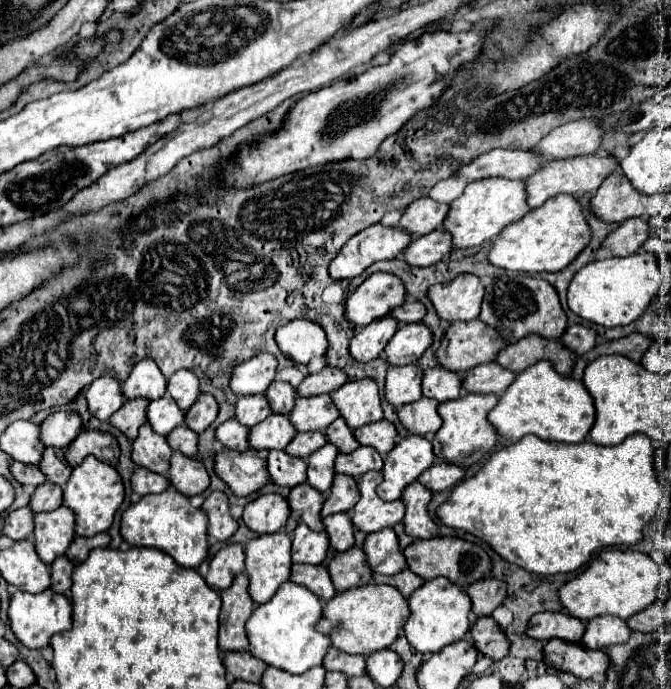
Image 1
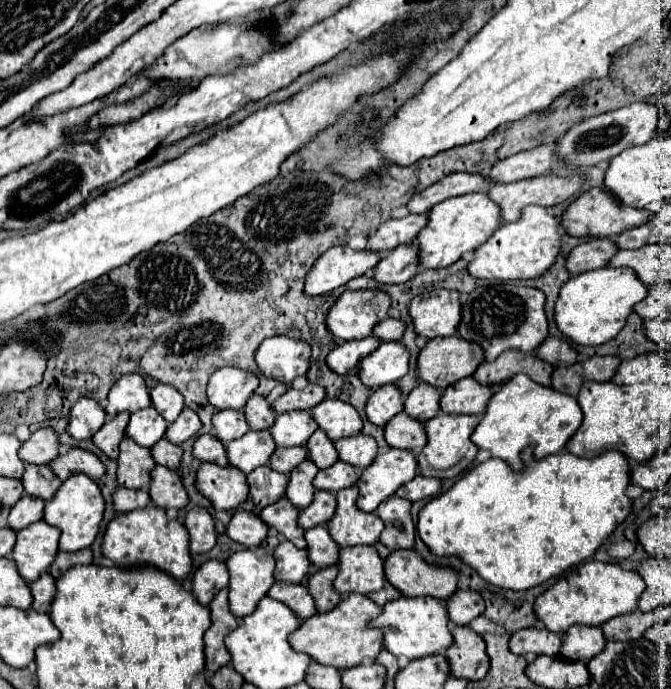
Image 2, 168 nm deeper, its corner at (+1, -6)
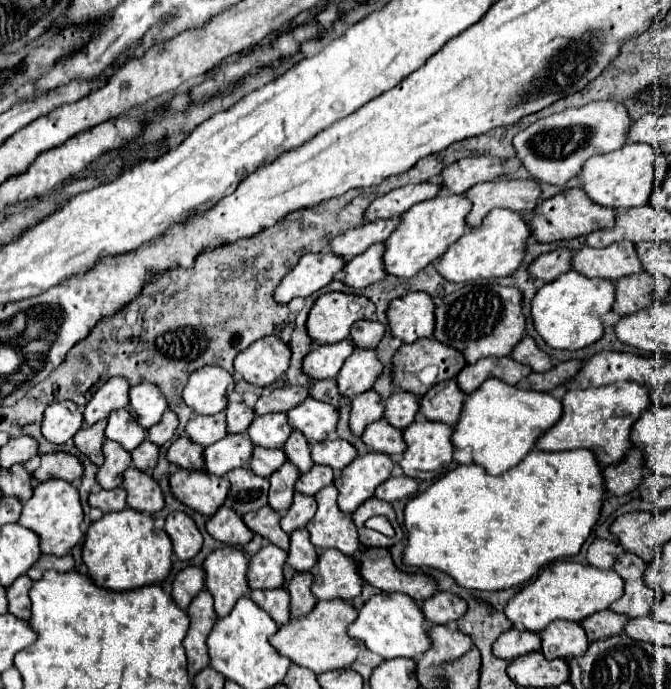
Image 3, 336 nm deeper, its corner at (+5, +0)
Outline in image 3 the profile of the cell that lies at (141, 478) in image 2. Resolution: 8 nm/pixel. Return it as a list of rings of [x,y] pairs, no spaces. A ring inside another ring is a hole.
[[[104,441],[102,453],[104,465],[96,473],[96,481],[102,489],[116,489],[122,485],[122,473],[132,465],[130,453],[118,447],[114,441]]]

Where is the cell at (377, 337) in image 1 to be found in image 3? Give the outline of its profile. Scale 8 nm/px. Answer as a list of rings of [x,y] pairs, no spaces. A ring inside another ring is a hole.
[[[350,339],[332,345],[318,345],[312,349],[304,361],[302,371],[312,379],[336,379],[344,359],[354,351]]]

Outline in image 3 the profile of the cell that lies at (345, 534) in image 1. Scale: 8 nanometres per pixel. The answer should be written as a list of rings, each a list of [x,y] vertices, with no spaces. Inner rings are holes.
[[[296,529],[294,533],[290,533],[290,549],[288,549],[286,563],[294,571],[302,573],[302,571],[312,571],[316,561],[318,555],[314,545],[310,543],[310,533],[306,529]]]

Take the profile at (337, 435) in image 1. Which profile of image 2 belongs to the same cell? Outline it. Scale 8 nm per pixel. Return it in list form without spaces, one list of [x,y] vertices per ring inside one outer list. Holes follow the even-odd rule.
[[[316,429],[314,435],[308,439],[308,457],[320,467],[320,469],[328,469],[330,465],[334,465],[338,461],[338,451],[334,449],[334,443],[330,441],[330,437],[326,437],[326,433],[322,433],[322,429]]]

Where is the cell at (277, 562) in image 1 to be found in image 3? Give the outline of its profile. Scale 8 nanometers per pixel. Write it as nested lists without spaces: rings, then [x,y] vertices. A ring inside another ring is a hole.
[[[222,547],[210,553],[204,563],[204,589],[214,597],[214,611],[218,617],[226,617],[234,603],[248,593],[248,561],[236,547]]]

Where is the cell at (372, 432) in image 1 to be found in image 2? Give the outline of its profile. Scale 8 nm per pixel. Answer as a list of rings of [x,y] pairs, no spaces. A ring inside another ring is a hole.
[[[358,433],[352,437],[338,439],[334,445],[340,453],[340,461],[346,461],[358,469],[366,469],[378,455],[378,443],[372,435]]]

